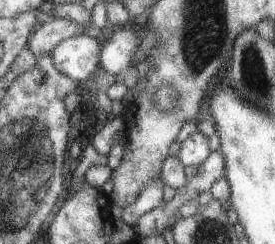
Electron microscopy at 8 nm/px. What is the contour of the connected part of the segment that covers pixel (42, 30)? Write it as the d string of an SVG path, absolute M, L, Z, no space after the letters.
M57 18L50 22L41 24L30 35L28 39L27 48L33 52L37 58L54 52L54 49L64 42L64 40L82 35L84 28L91 26L84 26L76 20L70 18Z

